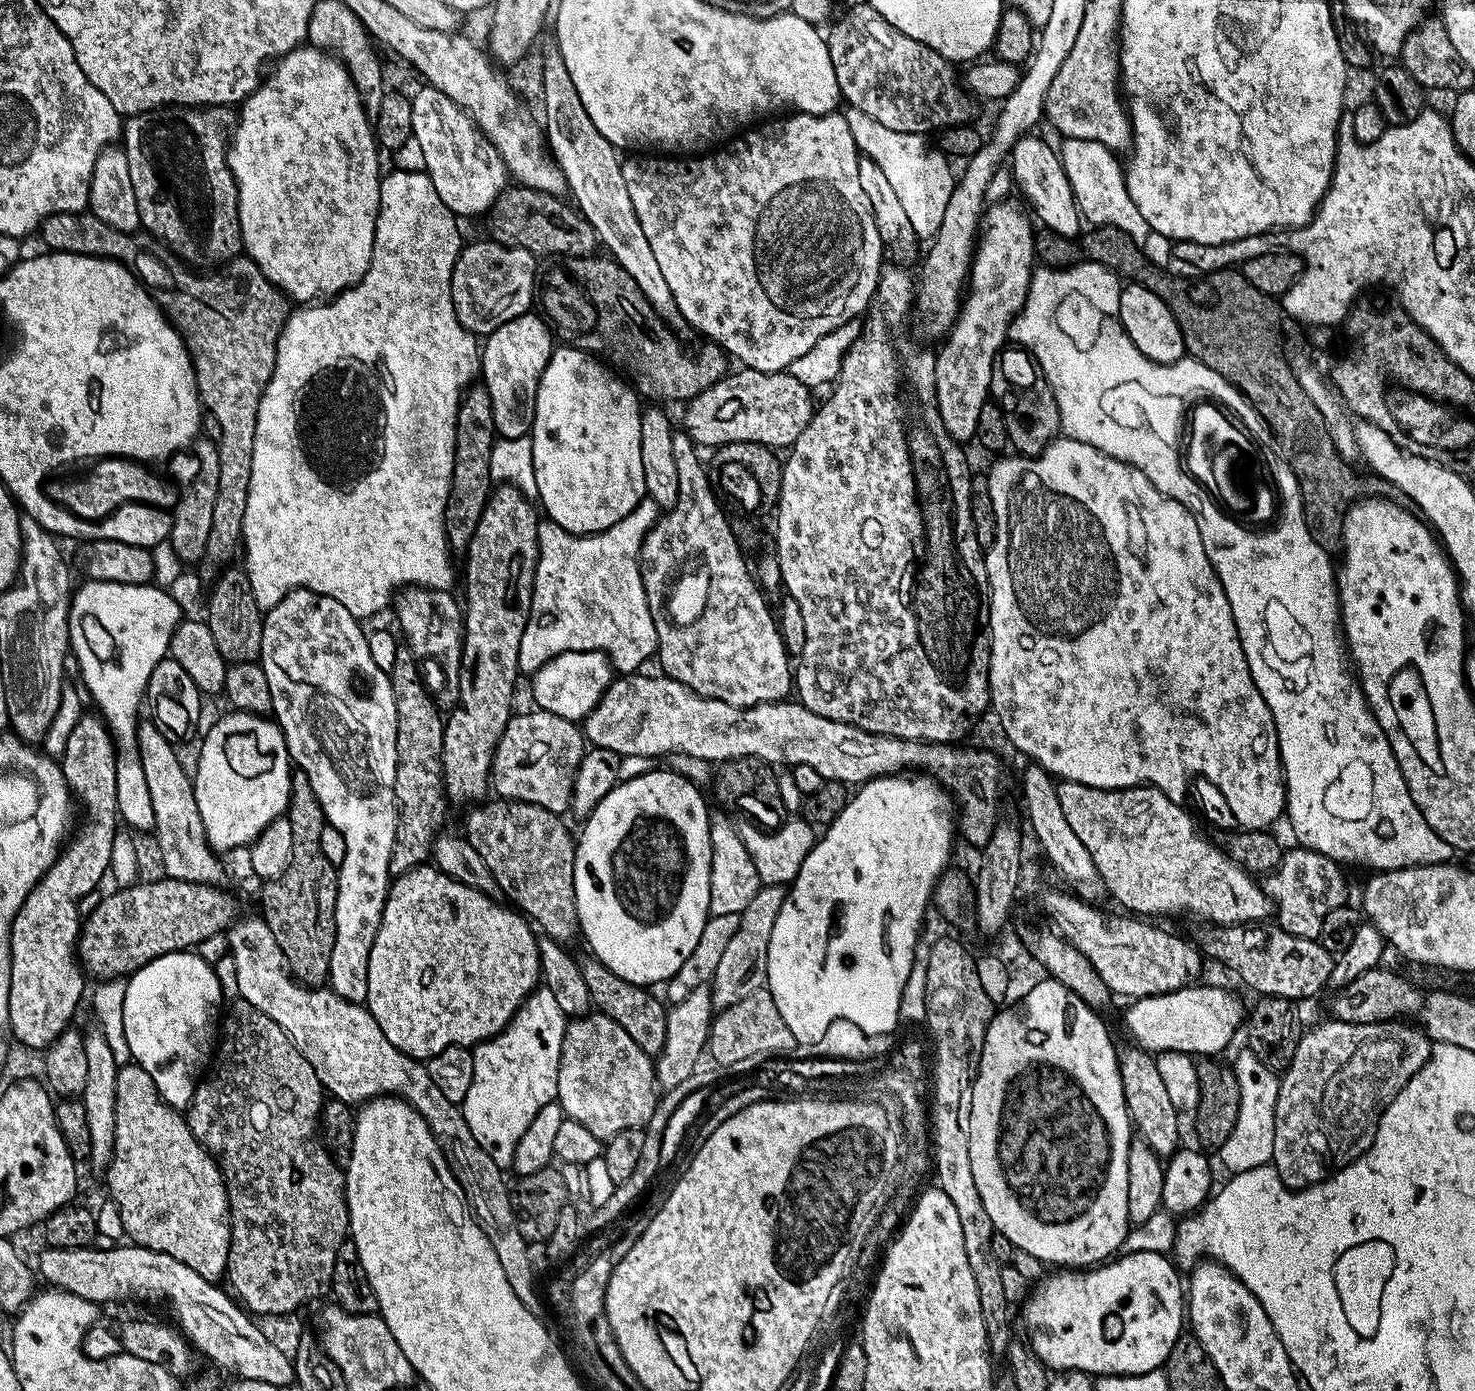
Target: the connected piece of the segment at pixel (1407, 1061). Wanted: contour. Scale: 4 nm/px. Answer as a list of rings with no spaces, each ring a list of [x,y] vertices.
[[[1335,1018],[1328,1020],[1326,1024],[1320,1024],[1309,1032],[1307,1029],[1301,1035],[1290,1066],[1279,1077],[1278,1102],[1274,1106],[1274,1150],[1270,1164],[1278,1170],[1284,1185],[1293,1190],[1319,1184],[1330,1170],[1337,1167],[1336,1155],[1339,1152],[1363,1154],[1370,1151],[1382,1114],[1410,1078],[1424,1068],[1434,1047],[1433,1041],[1419,1027],[1408,1022],[1347,1024]]]

